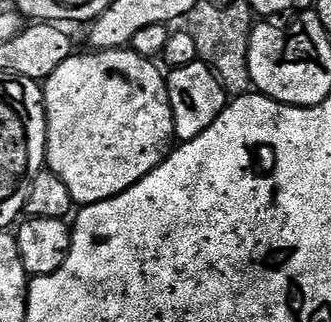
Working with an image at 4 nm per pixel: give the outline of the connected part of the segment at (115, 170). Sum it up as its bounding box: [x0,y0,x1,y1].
[43,49,174,205]

